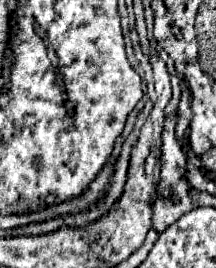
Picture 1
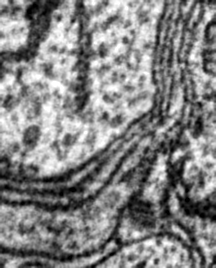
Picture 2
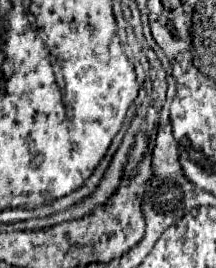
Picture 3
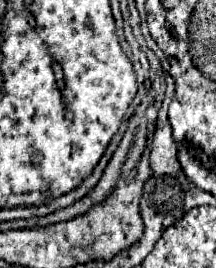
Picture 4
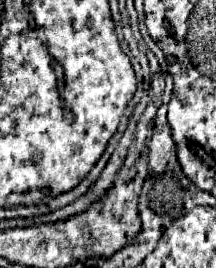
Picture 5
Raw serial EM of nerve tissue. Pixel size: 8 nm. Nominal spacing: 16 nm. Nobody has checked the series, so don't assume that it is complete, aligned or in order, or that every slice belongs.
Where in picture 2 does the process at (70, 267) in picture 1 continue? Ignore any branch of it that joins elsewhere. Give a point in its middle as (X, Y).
(85, 228)

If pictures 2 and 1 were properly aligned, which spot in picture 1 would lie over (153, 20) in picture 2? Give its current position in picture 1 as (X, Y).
(109, 11)

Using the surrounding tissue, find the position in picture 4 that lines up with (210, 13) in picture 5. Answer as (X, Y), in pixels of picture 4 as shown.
(210, 13)

